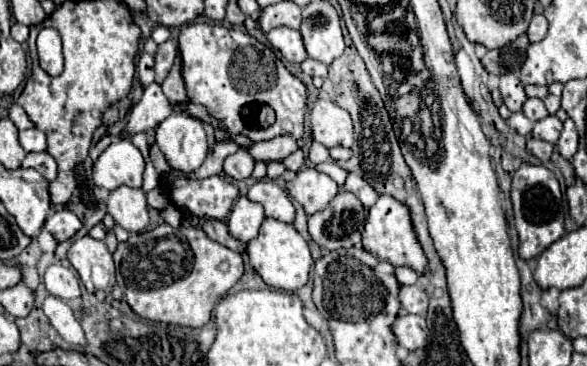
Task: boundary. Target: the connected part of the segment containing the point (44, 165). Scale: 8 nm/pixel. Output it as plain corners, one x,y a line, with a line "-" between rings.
43,151
43,153
27,153
27,157
23,161
23,167
37,169
47,181
53,181
57,177
57,163
47,151

